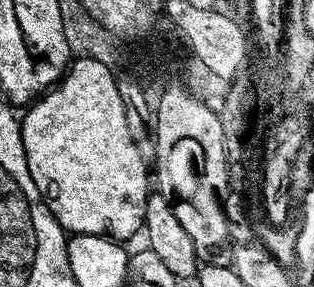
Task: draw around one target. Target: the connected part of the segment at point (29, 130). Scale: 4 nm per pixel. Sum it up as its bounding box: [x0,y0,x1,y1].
[20,57,150,241]

